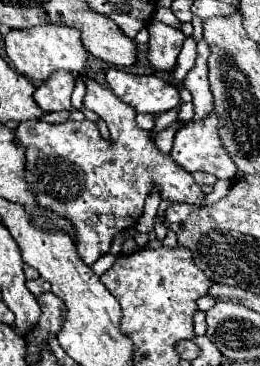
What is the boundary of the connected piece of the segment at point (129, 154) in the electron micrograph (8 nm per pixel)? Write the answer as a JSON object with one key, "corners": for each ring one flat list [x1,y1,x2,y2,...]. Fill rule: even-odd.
{"corners":[[86,80,86,96,82,104,96,112,98,118,106,120,110,130,110,140,104,140,96,128,96,124,80,124,80,122,64,122,50,124,44,120,28,120,22,122,20,128,20,144,26,148,26,182,32,186,38,204,50,210,60,212,68,218,76,230,76,248,80,260,92,266,100,256,110,252,114,236,132,228,144,212,146,198,156,190,162,200,190,204,194,208,204,206,206,194,200,190,190,172,182,170,170,154,162,154,156,144,150,140,150,134,136,124,136,110,122,102,110,88,98,84,96,80]]}

